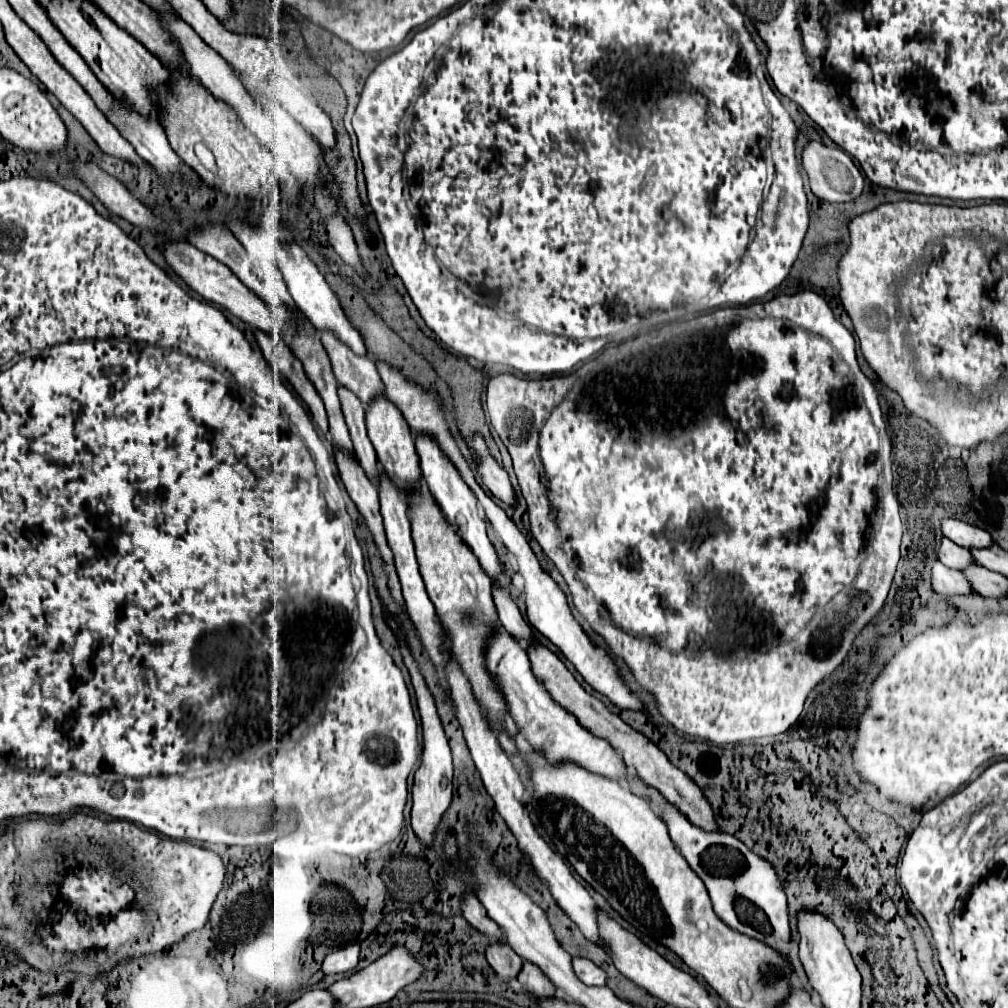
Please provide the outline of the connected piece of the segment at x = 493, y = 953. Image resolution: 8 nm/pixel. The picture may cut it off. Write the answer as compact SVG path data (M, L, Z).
M493 943L487 949L487 961L497 973L497 977L501 977L507 985L521 973L523 959L507 943Z

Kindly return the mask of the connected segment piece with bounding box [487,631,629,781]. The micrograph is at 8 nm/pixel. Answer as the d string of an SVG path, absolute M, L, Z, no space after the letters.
M507 631L497 633L489 641L487 669L495 675L497 683L501 683L501 691L509 703L509 713L517 723L519 731L539 753L547 755L547 761L555 763L557 759L559 761L573 759L587 771L595 771L609 779L615 781L629 779L627 767L615 753L615 749L609 743L605 743L605 739L597 739L593 733L585 731L585 727L581 727L581 723L577 723L577 719L573 719L573 715L569 715L569 711L565 711L559 703L553 703L549 691L545 691L541 681L533 675L527 651Z

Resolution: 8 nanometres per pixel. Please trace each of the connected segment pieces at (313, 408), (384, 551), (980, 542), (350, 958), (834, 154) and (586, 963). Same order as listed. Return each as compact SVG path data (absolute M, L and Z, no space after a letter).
M255 331L257 343L263 349L265 359L269 361L269 365L281 373L297 391L297 395L303 399L303 403L309 407L313 421L317 423L317 427L327 433L327 413L323 407L321 397L317 395L317 389L313 387L313 383L309 381L309 377L303 371L301 361L293 355L291 347L281 339L279 333L263 333L263 331Z
M335 449L335 461L337 461L337 467L339 467L339 473L341 473L341 479L343 479L343 485L349 493L349 497L355 501L359 513L363 515L371 535L373 535L373 541L377 545L377 551L383 559L383 565L385 565L385 575L387 575L387 585L389 585L389 591L391 591L391 599L397 603L397 607L405 609L405 599L401 595L401 583L399 583L399 577L397 577L397 569L395 569L395 563L393 563L393 551L385 539L385 527L383 527L383 519L381 519L381 511L379 511L379 491L371 485L371 481L365 477L365 471L359 467L357 459L355 457L349 457L347 453L341 455L341 451Z
M947 517L941 523L941 531L945 537L949 537L953 543L961 547L989 547L993 543L991 535L975 525L969 525L961 519Z
M351 943L345 949L333 951L325 957L321 971L325 975L339 975L339 973L347 973L351 971L359 961L359 943Z
M817 141L807 143L807 147L803 151L803 169L807 171L811 191L823 201L849 203L849 201L855 201L863 193L863 187L865 187L863 173L853 163L849 153L845 153L839 147L827 147L827 145L817 143Z
M575 957L573 959L573 969L575 969L575 975L579 977L579 981L583 981L585 985L591 985L591 987L605 987L607 985L605 971L589 959Z

